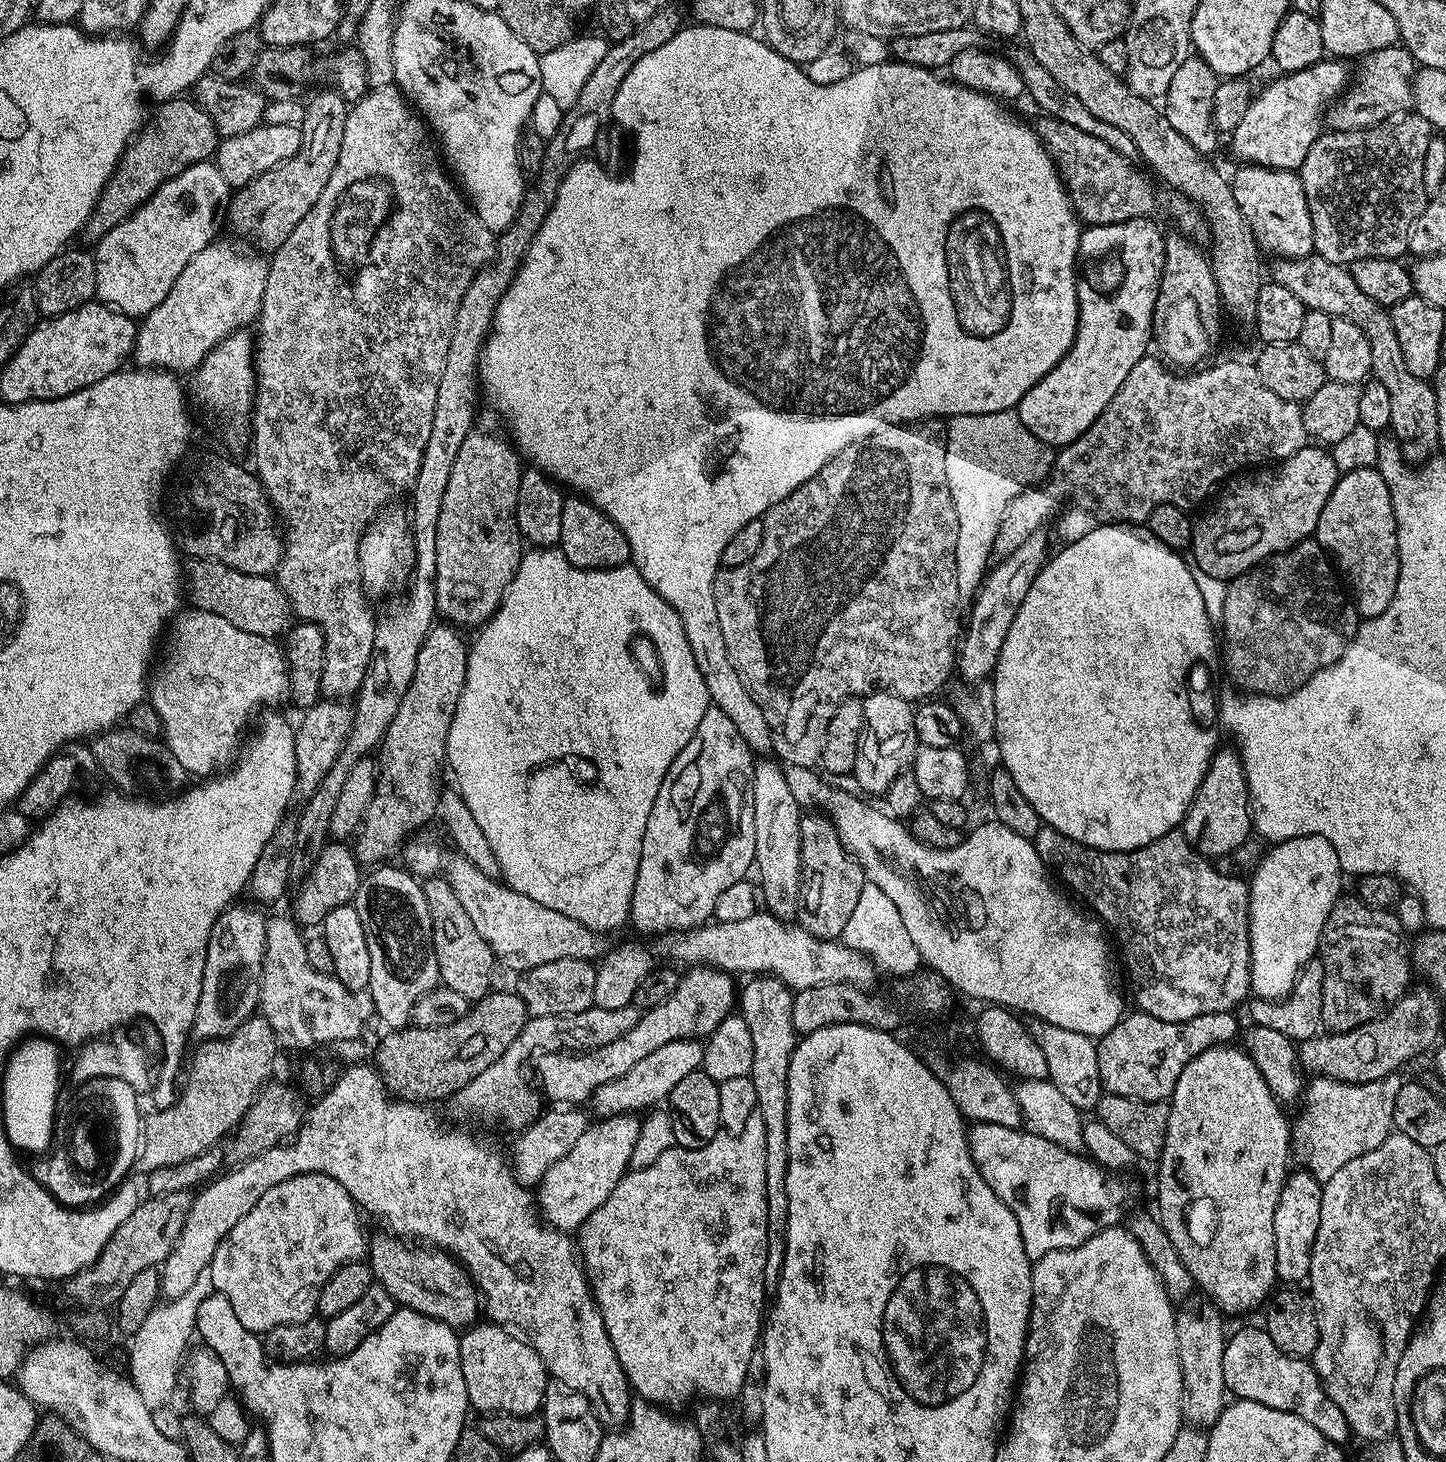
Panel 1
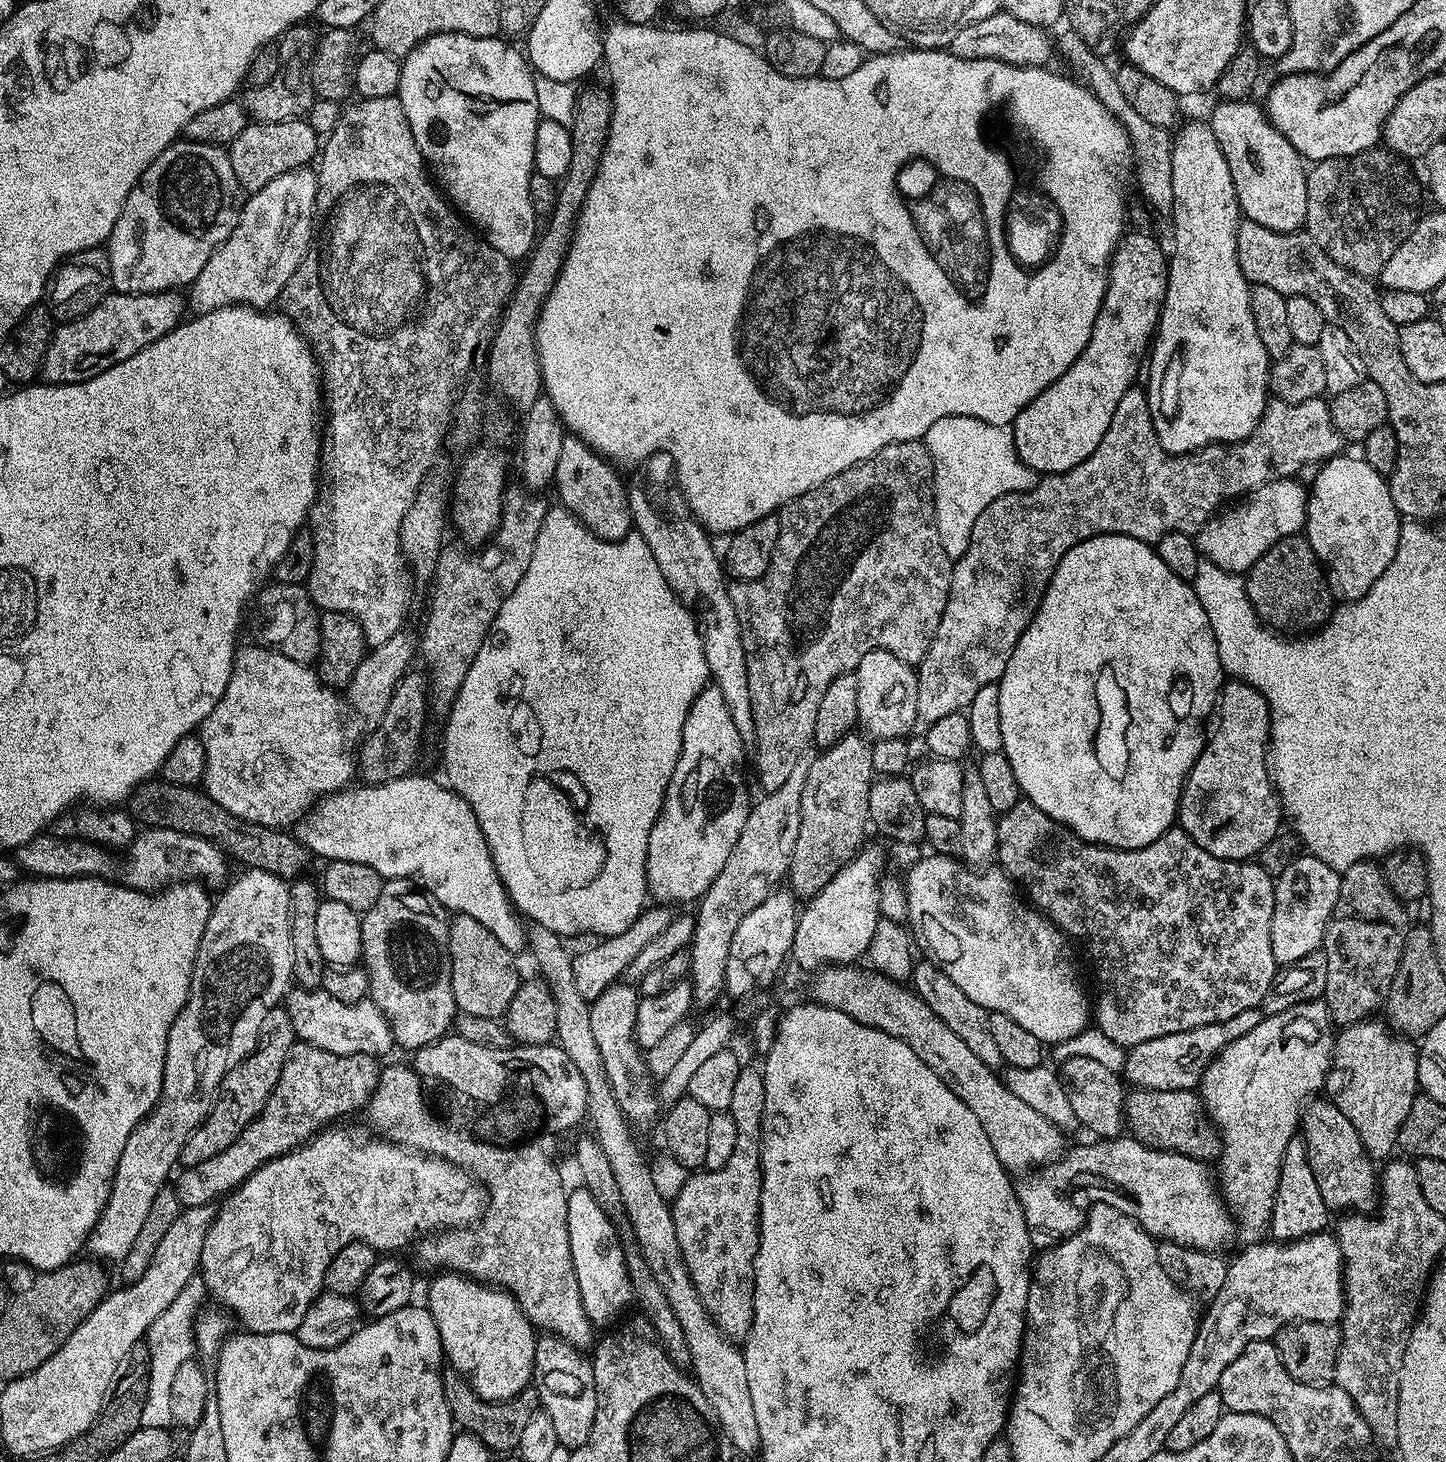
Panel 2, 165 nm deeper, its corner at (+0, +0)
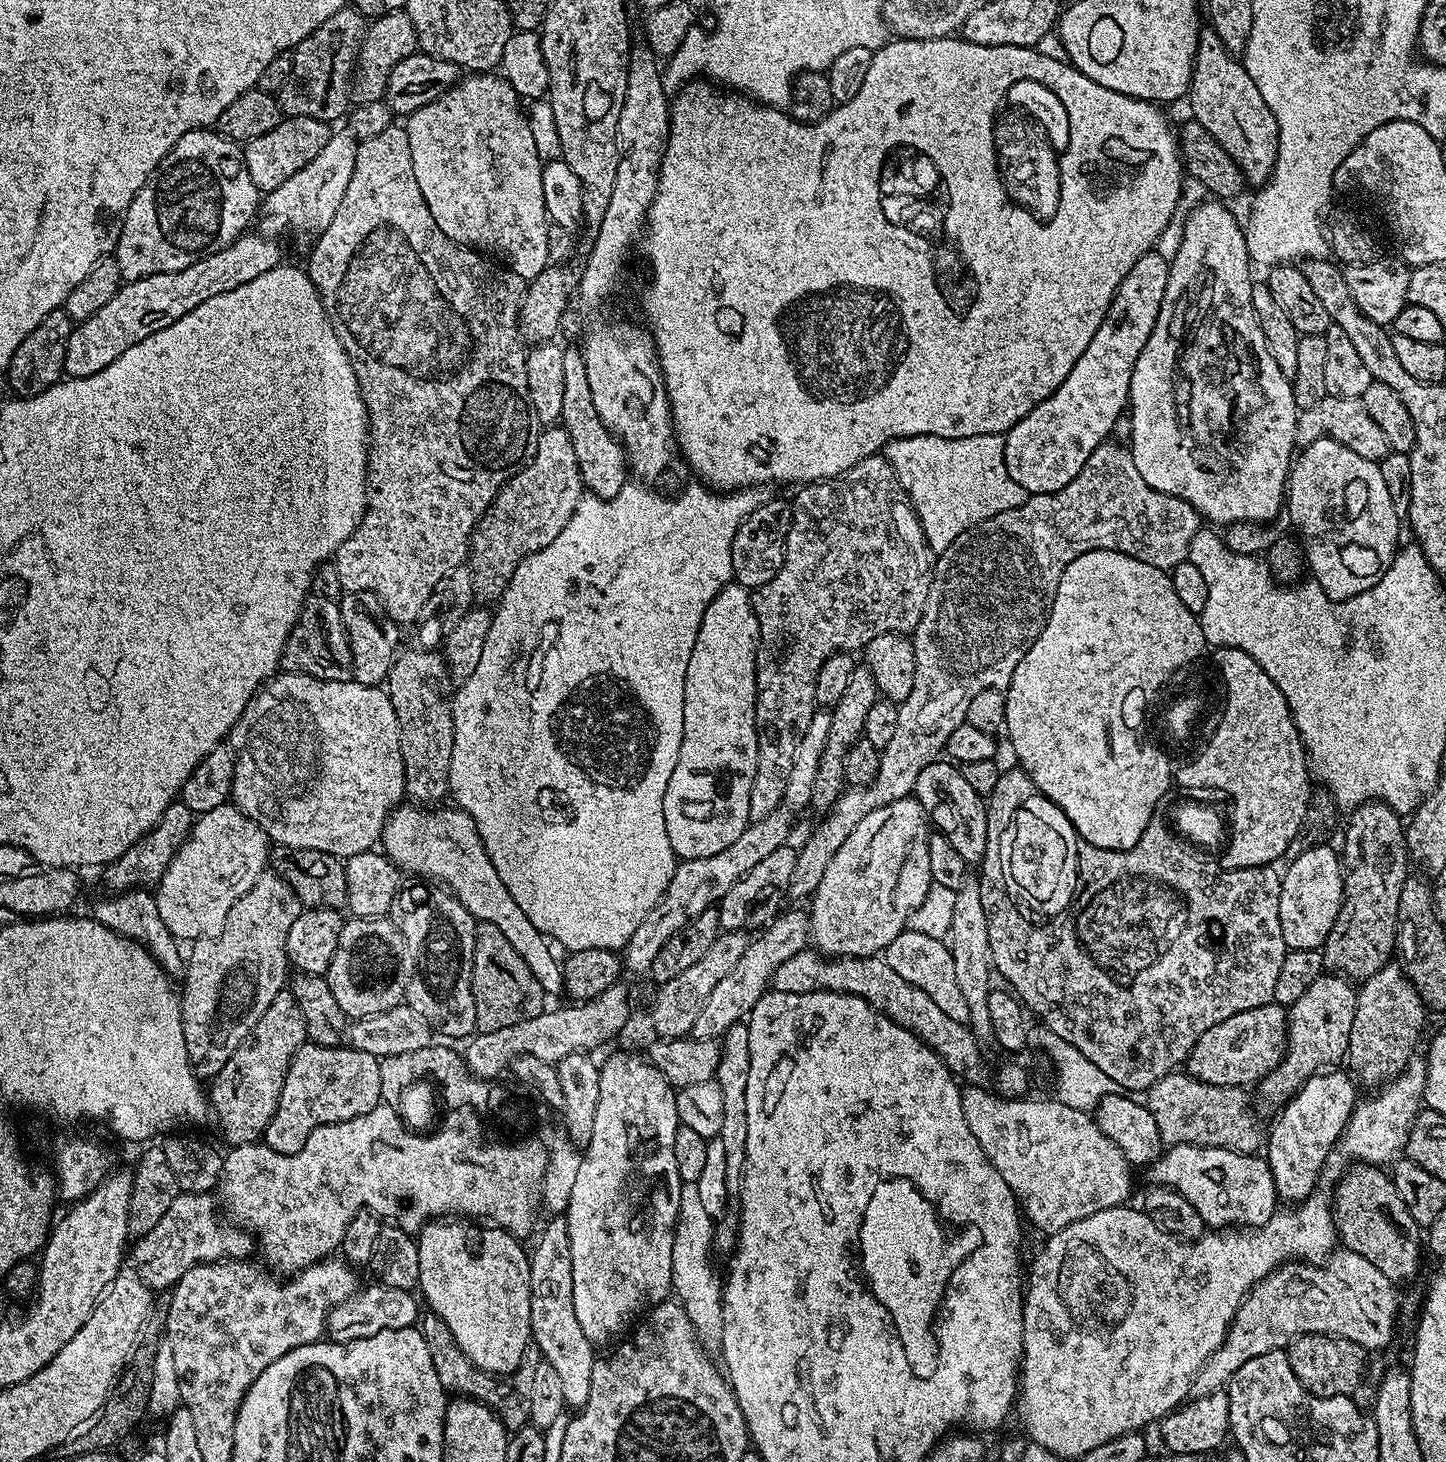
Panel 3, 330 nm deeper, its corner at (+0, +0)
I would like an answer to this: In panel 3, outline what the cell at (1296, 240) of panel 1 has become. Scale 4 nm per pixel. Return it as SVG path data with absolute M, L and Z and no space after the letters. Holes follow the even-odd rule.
M1205 27L1200 33L1200 45L1196 47L1196 57L1192 67L1192 84L1188 88L1186 97L1187 103L1192 103L1191 115L1230 154L1230 158L1236 160L1236 164L1242 170L1245 181L1249 185L1263 186L1268 183L1272 176L1272 171L1276 165L1276 155L1278 154L1278 122L1274 122L1274 114L1270 106L1259 92L1258 86L1254 86L1254 78L1244 68L1243 63L1233 53L1228 52L1222 46L1218 34L1211 28Z

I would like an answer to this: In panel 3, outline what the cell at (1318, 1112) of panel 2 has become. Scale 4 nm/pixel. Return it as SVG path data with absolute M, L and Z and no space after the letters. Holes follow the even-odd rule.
M1360 1164L1353 1168L1356 1169L1353 1172L1351 1169L1335 1185L1336 1197L1333 1195L1330 1200L1339 1243L1349 1252L1362 1254L1366 1262L1378 1266L1393 1282L1414 1279L1420 1272L1421 1225L1410 1218L1398 1186L1394 1186L1391 1175L1383 1167Z

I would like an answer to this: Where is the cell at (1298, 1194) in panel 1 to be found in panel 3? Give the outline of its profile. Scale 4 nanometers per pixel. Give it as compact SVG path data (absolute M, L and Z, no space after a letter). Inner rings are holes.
M1340 1070L1317 1072L1287 1104L1279 1109L1280 1117L1266 1132L1266 1159L1281 1201L1295 1206L1317 1191L1316 1176L1323 1173L1329 1152L1339 1145L1340 1135L1358 1103L1353 1077Z

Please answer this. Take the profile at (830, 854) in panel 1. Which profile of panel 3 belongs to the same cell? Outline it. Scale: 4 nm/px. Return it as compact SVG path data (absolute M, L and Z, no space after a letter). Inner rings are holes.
M857 666L854 674L850 674L850 682L846 682L846 691L842 698L831 705L832 721L830 722L830 738L826 738L825 749L822 750L821 762L818 763L817 777L814 779L814 790L811 807L813 809L827 810L841 792L845 791L846 781L844 779L844 759L847 752L854 746L856 740L864 735L866 726L866 714L870 706L878 699L874 674L866 666Z

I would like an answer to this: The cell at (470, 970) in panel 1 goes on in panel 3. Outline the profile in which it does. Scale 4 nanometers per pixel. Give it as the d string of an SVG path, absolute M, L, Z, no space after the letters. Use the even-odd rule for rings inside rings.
M485 920L479 921L474 934L472 959L472 993L476 1007L476 1032L502 1030L518 1022L526 1022L545 1011L546 993L538 986L538 978L522 962L522 954L510 946L510 941L498 926Z

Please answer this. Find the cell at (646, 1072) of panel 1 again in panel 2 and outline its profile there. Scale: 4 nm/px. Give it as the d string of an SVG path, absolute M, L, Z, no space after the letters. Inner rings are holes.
M805 755L794 764L792 773L786 778L781 789L765 793L762 800L749 809L742 834L734 844L730 857L718 877L701 897L695 911L695 932L690 945L693 1003L708 1006L714 1003L720 992L723 993L726 962L734 931L750 911L764 902L774 887L787 875L793 860L795 843L802 822L802 793L806 786L807 771L812 759Z

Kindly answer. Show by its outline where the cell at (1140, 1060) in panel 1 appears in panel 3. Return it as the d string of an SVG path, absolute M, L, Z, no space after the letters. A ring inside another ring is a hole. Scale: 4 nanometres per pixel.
M1263 1004L1254 1010L1242 1010L1234 1018L1226 1018L1218 1026L1210 1026L1188 1055L1186 1071L1189 1076L1214 1086L1244 1088L1263 1080L1270 1070L1282 1062L1288 1048L1288 1014L1285 1005Z

